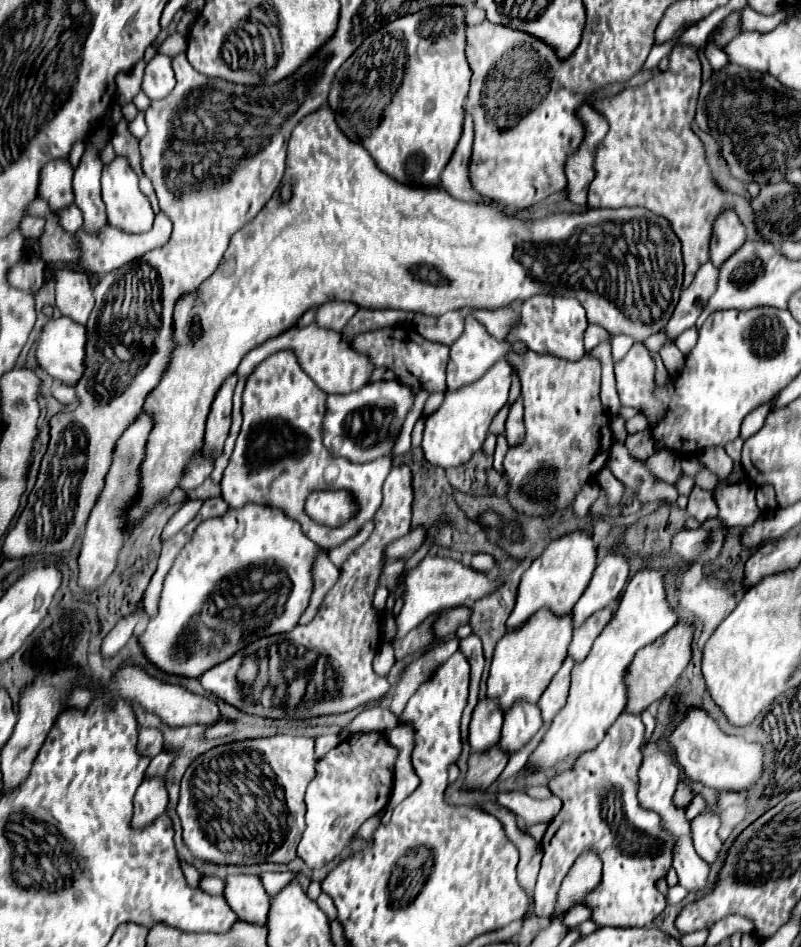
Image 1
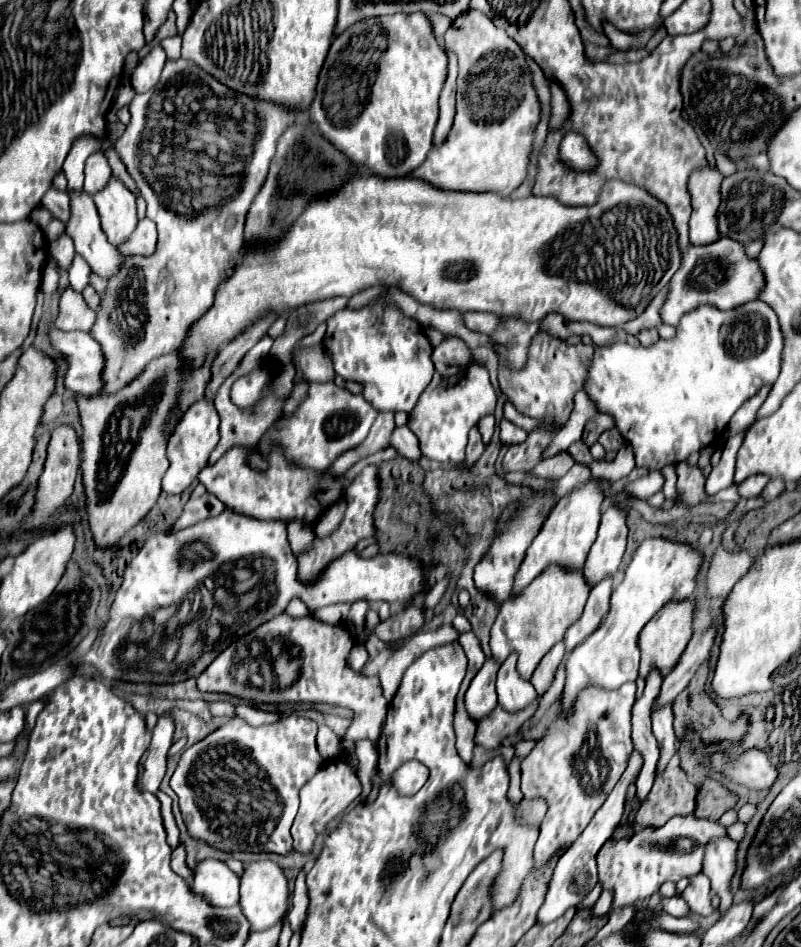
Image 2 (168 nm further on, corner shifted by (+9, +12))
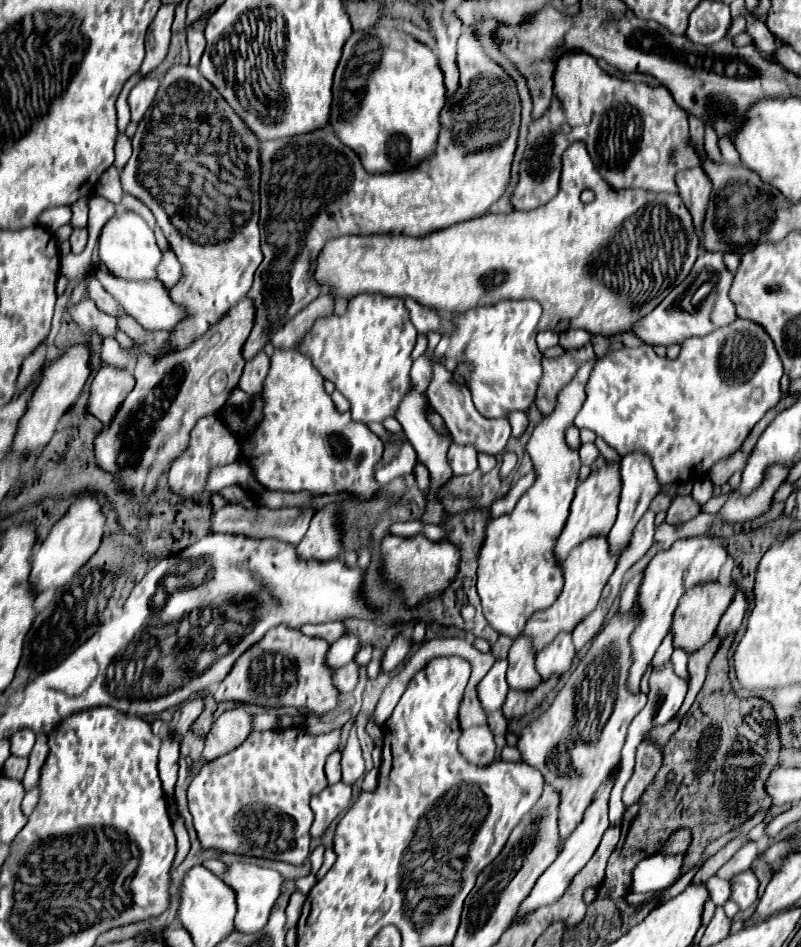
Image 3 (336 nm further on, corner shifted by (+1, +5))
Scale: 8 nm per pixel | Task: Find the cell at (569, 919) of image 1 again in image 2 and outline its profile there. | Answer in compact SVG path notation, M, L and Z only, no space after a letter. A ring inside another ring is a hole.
M602 892L602 896L596 900L594 908L592 908L592 914L596 916L604 916L610 912L610 904L612 904L612 892Z

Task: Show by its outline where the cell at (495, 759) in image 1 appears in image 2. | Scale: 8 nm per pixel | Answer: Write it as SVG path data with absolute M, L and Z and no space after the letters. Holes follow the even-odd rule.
M538 702L530 704L526 710L522 710L518 714L508 714L500 706L496 706L492 710L492 714L488 714L486 718L482 718L478 722L476 744L482 746L484 750L498 750L502 746L502 740L506 740L512 732L518 732L522 722L534 714L536 706L538 706Z

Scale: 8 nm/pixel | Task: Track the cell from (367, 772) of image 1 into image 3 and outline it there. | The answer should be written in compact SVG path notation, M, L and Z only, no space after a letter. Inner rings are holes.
M346 783L328 785L320 795L312 797L312 811L314 811L314 823L312 823L312 837L320 837L324 829L350 805L352 789Z

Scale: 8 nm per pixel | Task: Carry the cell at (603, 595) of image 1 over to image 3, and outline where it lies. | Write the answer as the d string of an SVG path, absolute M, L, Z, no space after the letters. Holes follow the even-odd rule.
M636 451L636 453L630 453L630 455L622 457L620 471L622 471L622 495L620 495L620 505L618 505L618 519L616 519L614 527L608 533L610 551L614 551L614 553L622 553L624 551L624 547L628 545L628 541L632 537L632 531L634 531L636 523L648 511L652 499L662 493L662 485L658 483L656 473L654 473L652 463L650 463L650 457L646 453Z

